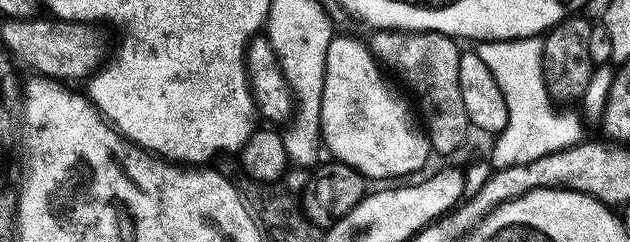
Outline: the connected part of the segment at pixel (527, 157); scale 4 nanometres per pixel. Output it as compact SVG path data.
M541 36L522 40L482 40L475 51L483 58L487 70L495 74L495 82L499 82L499 90L503 90L503 102L507 102L507 126L493 144L491 163L494 169L535 162L535 158L543 158L543 154L582 143L580 118L569 112L573 110L558 110L549 98L543 66L545 41Z

